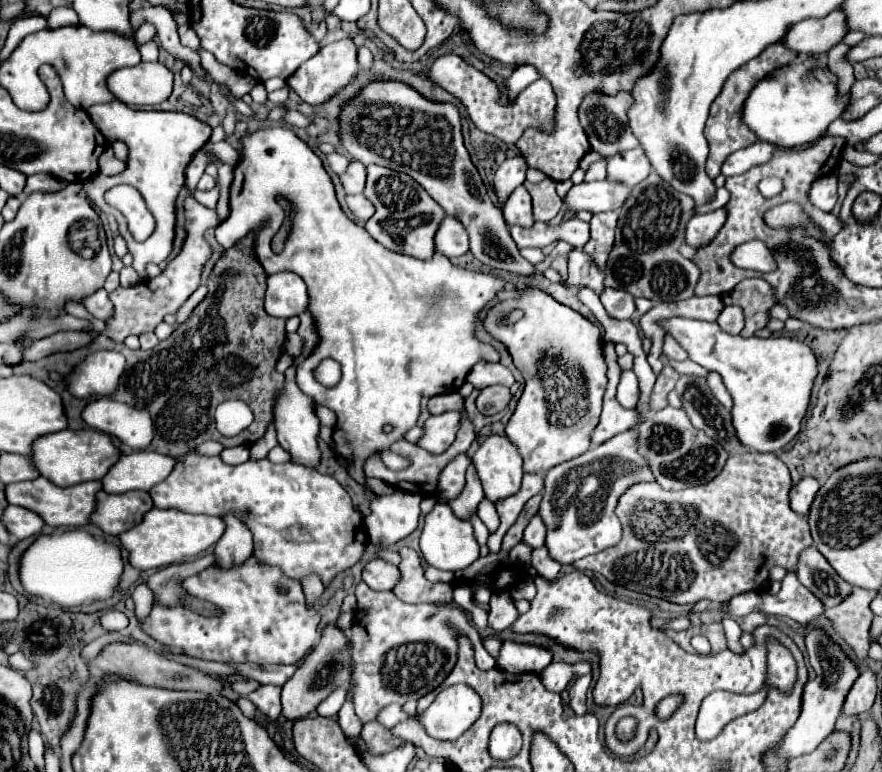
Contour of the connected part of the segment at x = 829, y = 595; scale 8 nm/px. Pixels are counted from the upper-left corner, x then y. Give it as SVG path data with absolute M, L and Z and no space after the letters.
M816 548L804 552L796 576L824 604L824 608L832 608L852 594L852 586L836 576L834 568L820 556L820 552L816 552Z

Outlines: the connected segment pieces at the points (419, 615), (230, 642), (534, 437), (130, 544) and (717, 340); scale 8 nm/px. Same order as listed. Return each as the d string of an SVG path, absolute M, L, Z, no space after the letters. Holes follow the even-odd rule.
M364 582L356 586L356 598L358 598L358 612L356 620L350 628L350 636L354 642L352 648L352 660L356 664L354 668L354 706L356 706L356 716L360 718L362 724L372 722L378 718L380 710L384 710L390 704L406 704L408 700L420 700L434 688L438 688L444 678L450 674L450 670L456 664L456 634L452 630L458 628L464 634L470 636L470 642L474 646L476 654L476 666L480 670L492 670L496 666L496 660L486 652L482 646L482 640L478 636L478 630L468 622L468 616L462 608L448 606L448 604L406 604L398 600L392 592L376 592L370 590Z
M250 556L244 564L236 564L232 568L222 568L222 566L210 566L182 582L182 588L194 596L208 600L224 610L222 616L218 618L204 618L194 614L182 604L176 606L164 606L160 602L152 604L150 614L140 622L142 630L154 638L162 646L178 646L182 654L206 662L220 662L220 664L242 664L242 662L256 662L260 666L266 664L298 664L316 644L318 638L318 624L320 624L320 612L316 608L308 608L302 586L298 580L288 578L278 566L270 566L260 562L258 558ZM284 584L288 588L288 594L282 596L278 594L276 586Z
M528 286L520 292L518 298L502 300L494 304L484 318L484 328L490 336L494 336L506 346L506 350L510 352L514 360L514 366L524 376L524 384L526 384L524 392L506 426L506 436L518 448L524 460L524 470L546 474L556 464L562 464L570 458L580 456L590 446L590 434L598 424L600 410L602 410L602 396L608 384L606 360L604 360L604 350L602 350L604 344L602 344L598 326L586 320L576 310L560 304L558 300L542 292L540 288ZM504 308L520 308L524 312L524 318L520 318L514 326L500 326L498 322L500 322L500 314L504 312Z
M152 508L144 514L140 524L122 532L118 538L120 544L128 550L130 566L138 570L150 570L150 568L164 568L174 562L186 562L198 556L200 552L216 544L222 532L224 532L224 522L216 516L194 516L180 510Z
M668 318L662 320L660 326L688 352L690 360L706 370L720 372L734 400L732 426L746 450L778 454L800 432L800 422L806 414L810 390L818 374L816 356L806 344L788 336L730 336L722 332L716 322L694 318Z

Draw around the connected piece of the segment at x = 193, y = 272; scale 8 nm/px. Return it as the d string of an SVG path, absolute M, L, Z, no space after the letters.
M192 196L186 198L184 200L186 238L184 238L184 246L182 246L180 254L168 262L168 266L162 270L162 274L158 278L153 278L153 283L156 283L155 289L150 289L146 282L140 282L130 288L120 286L118 290L114 290L110 294L110 300L114 304L114 316L106 322L108 328L104 330L104 334L116 342L122 342L130 334L140 336L144 332L152 332L160 322L163 322L167 314L174 314L188 300L188 296L198 288L202 270L212 255L212 248L204 240L204 232L208 228L216 228L220 222L222 220L214 208L208 208L200 202L196 202Z

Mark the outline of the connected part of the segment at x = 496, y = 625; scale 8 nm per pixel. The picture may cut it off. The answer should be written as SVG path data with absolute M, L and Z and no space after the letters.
M496 590L490 600L490 612L488 612L488 626L496 632L506 630L514 620L518 618L518 611L508 594L508 590Z

